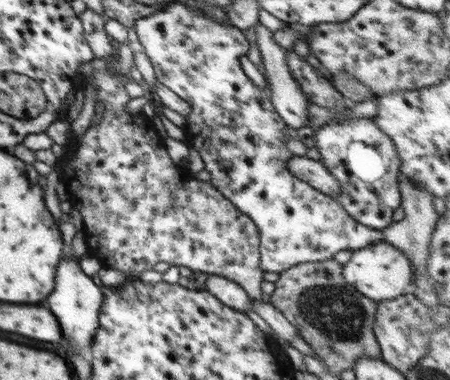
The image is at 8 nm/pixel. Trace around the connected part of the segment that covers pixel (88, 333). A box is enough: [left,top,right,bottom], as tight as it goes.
[47,258,104,358]

